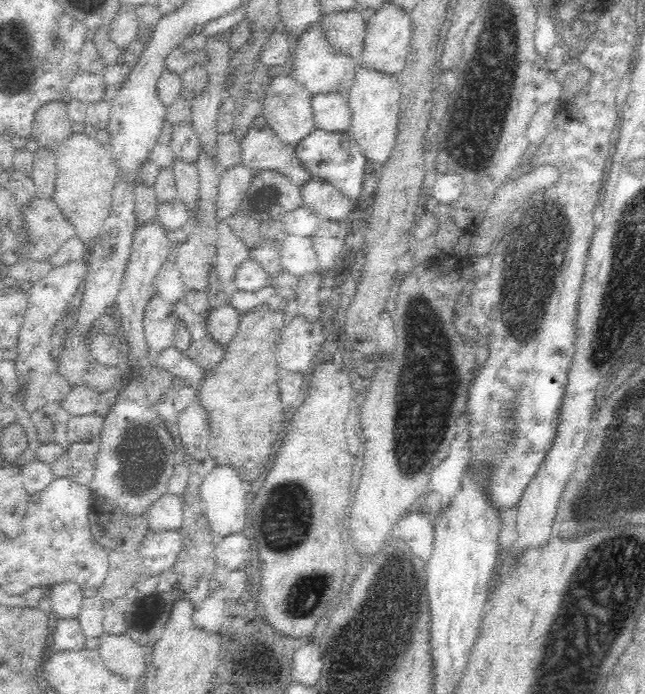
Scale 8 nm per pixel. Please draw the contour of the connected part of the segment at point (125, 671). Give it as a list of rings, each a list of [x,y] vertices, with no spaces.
[[[100,636],[100,654],[110,672],[124,678],[140,678],[146,670],[146,654],[128,636]]]

